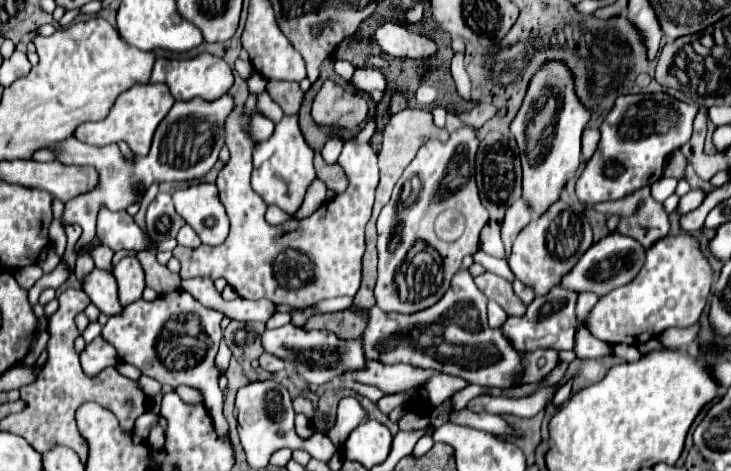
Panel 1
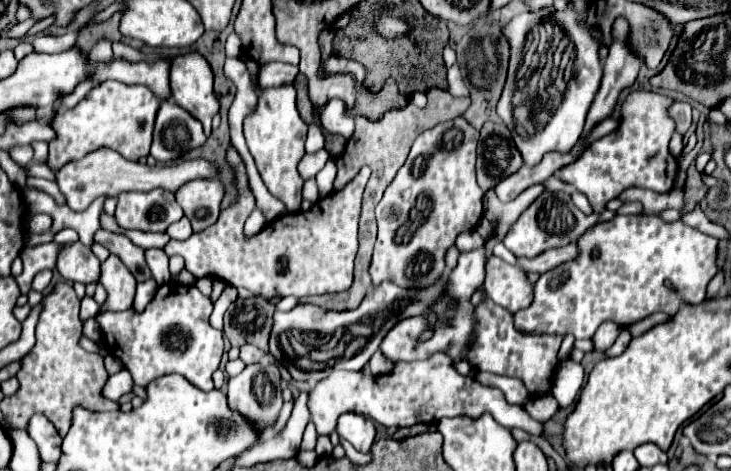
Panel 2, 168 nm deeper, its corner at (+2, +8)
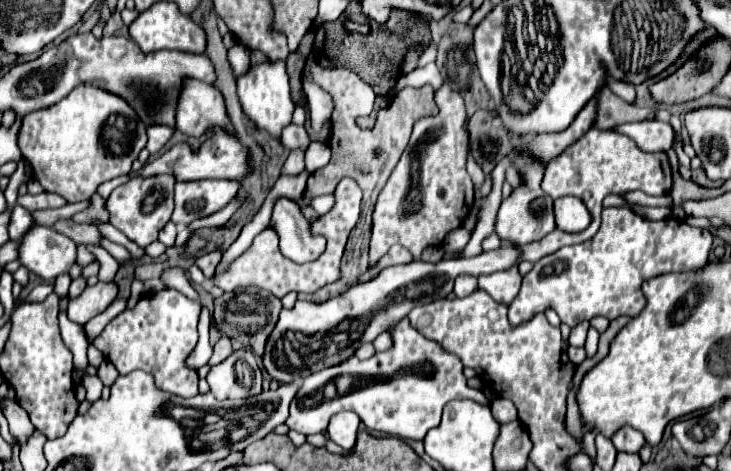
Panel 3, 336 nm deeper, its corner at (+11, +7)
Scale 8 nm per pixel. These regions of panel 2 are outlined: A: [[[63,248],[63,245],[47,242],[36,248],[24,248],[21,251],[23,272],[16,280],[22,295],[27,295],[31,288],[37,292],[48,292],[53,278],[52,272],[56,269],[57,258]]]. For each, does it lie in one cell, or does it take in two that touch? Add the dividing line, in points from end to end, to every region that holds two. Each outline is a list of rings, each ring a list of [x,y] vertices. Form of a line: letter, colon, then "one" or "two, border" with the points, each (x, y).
A: two, border (52, 271), (49, 268), (41, 270), (32, 279), (32, 287)

